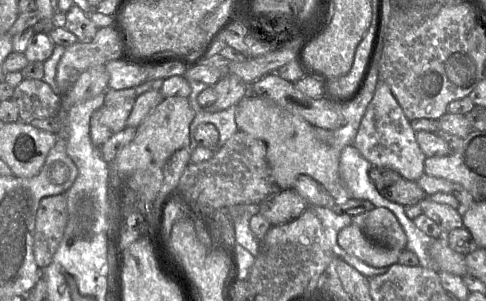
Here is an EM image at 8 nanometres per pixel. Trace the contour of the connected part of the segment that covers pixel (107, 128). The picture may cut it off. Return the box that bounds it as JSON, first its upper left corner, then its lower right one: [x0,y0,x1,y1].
[90,99,135,150]

